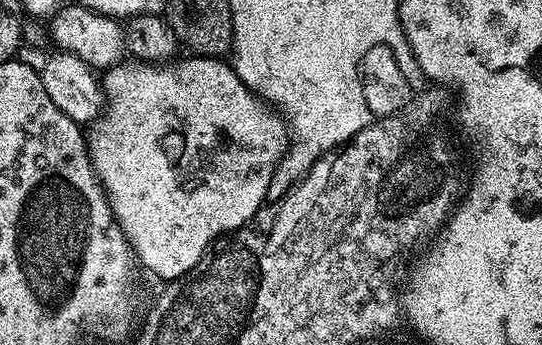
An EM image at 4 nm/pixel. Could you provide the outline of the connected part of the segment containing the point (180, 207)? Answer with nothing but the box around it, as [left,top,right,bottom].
[85,54,289,282]

